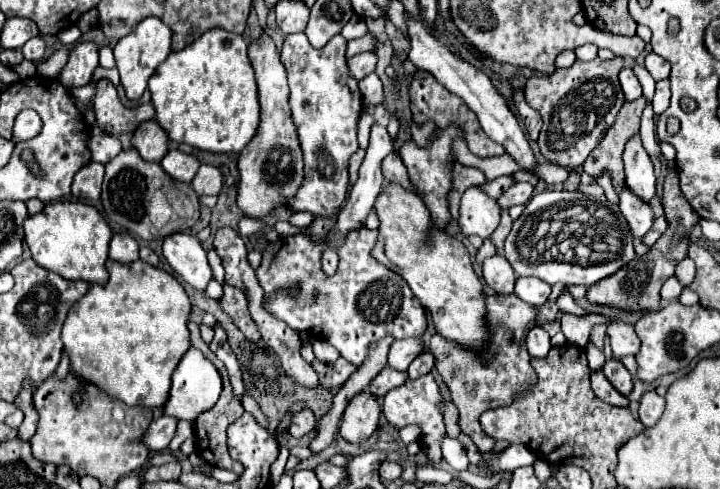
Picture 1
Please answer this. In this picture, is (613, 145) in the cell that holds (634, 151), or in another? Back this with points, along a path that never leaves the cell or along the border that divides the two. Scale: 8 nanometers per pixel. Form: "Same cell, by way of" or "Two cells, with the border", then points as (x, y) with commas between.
Two cells, with the border (624, 186), (625, 172), (622, 154), (625, 145), (627, 144), (627, 141), (631, 137), (633, 137), (634, 134), (638, 134)

